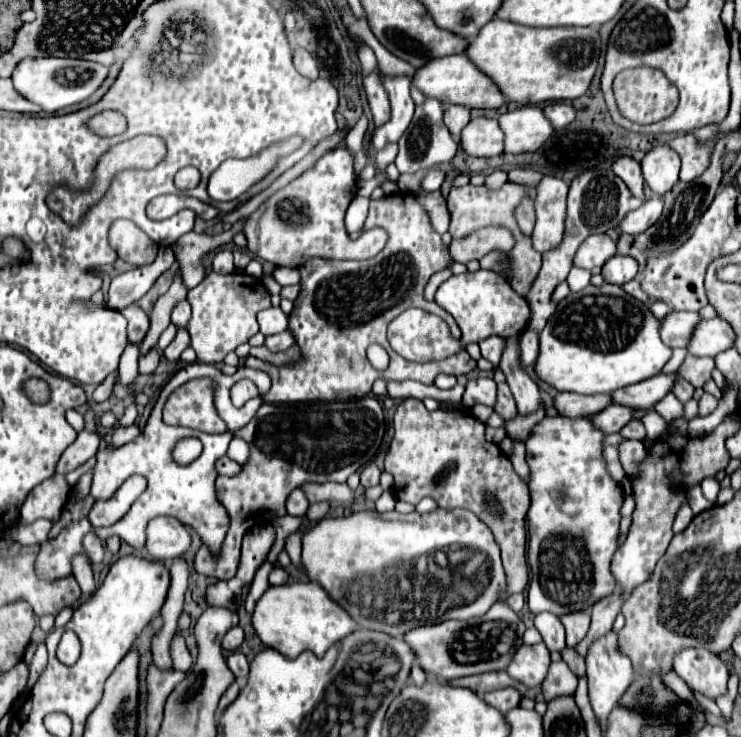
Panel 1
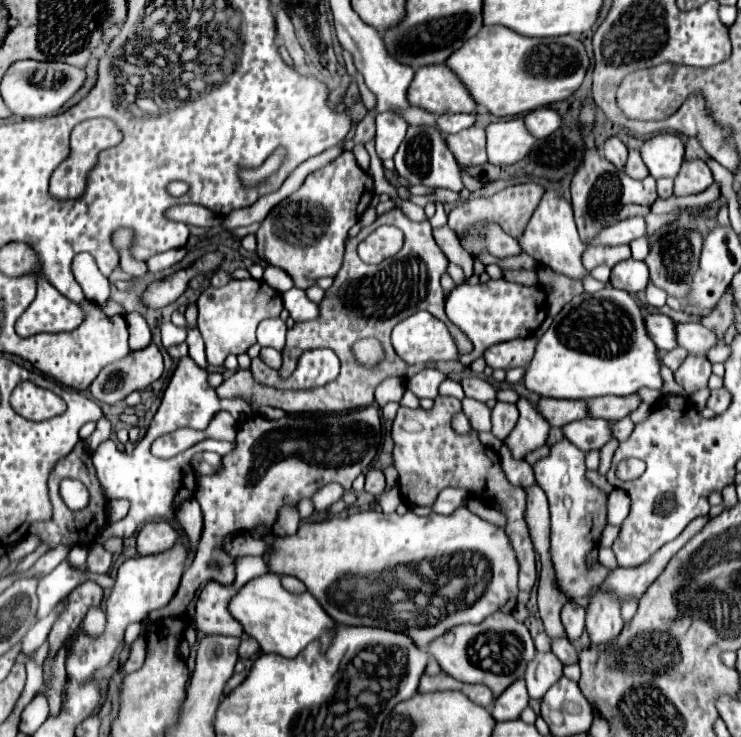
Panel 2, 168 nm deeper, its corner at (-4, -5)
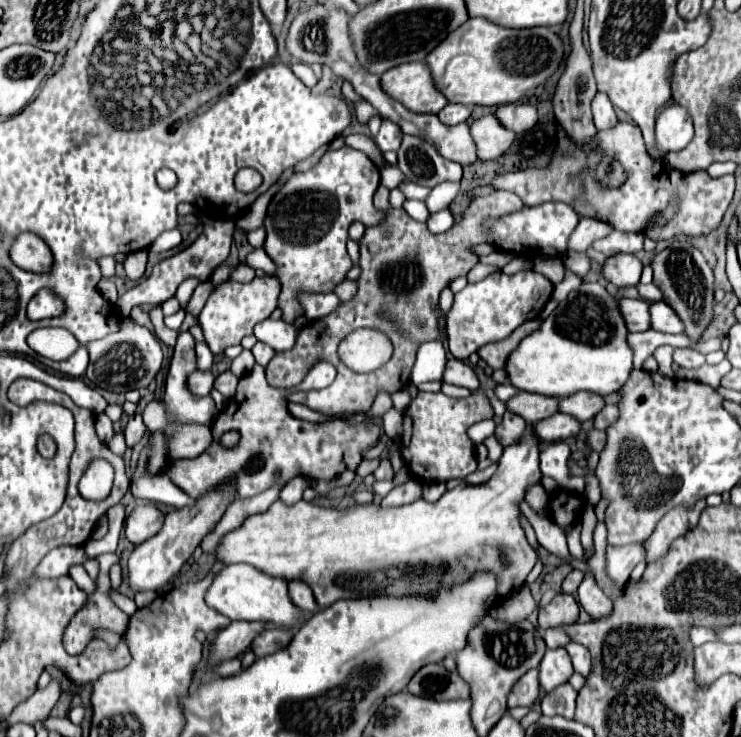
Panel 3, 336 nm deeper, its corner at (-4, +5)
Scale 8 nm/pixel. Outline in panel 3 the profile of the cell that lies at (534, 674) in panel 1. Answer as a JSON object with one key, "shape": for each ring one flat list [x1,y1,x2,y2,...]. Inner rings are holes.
{"shape":[[554,648,554,650,546,650,546,654,544,654,544,658,538,666,538,672,540,672,542,690,550,692,556,686,568,682,574,668,572,668,572,662,570,662,566,650,564,648]]}

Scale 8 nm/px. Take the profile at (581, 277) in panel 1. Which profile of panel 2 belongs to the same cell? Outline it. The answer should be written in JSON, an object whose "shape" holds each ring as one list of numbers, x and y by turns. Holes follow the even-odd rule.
{"shape":[[546,192,542,196,542,206,538,206,536,212,532,214,526,230,518,238,518,244,520,244,522,252,530,254,538,264,550,266,554,272,560,272,560,274,566,274,566,276,578,278,578,280,586,274,586,270,580,262,580,256,586,250,586,246,578,236,572,206,556,192]]}

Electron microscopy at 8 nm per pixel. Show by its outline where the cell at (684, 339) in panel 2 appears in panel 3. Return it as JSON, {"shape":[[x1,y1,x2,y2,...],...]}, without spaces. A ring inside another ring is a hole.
{"shape":[[654,302,650,306,650,316,652,316,652,328,668,334,680,334,684,332,684,322,676,312,666,304,666,302]]}

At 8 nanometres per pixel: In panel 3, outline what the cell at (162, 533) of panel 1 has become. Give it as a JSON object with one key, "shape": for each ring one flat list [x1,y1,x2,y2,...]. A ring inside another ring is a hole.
{"shape":[[142,504,126,520,126,538,132,544,142,544,148,538,156,536,162,530,162,526,164,514,152,504]]}

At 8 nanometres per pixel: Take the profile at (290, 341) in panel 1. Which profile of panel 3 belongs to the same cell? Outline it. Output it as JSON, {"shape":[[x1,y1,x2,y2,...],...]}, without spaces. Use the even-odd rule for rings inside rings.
{"shape":[[256,342,256,346,252,348,252,354,254,354,254,358,256,358,258,364,266,366,266,364,276,356,276,350,272,350,272,348,270,348,268,344,264,344,264,342]]}

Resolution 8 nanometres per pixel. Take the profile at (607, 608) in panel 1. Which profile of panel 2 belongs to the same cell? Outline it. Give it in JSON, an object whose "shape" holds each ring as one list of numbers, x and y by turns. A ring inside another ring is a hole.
{"shape":[[698,516,696,520,692,520,692,524,688,524,688,528,678,536,678,540,672,540,668,544,664,544,656,554,652,554,652,558,636,568,616,568,608,574,608,578,604,580,602,588,614,590,620,600,624,600,626,596,642,596,646,592,646,588,664,572,664,568,668,566,668,560,696,534,700,532,706,522,710,520,710,516]]}

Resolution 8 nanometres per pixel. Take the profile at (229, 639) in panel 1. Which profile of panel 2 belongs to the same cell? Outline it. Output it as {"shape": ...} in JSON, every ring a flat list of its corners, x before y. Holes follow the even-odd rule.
{"shape":[[242,638,238,654,240,654,240,658,252,658,252,656,260,654,260,644,256,640,252,640,252,638]]}

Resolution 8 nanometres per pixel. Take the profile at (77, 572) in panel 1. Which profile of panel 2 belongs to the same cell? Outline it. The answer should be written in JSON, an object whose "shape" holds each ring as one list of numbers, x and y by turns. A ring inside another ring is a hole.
{"shape":[[92,608,88,612,88,616,84,618,84,624,82,624,82,632,96,638,104,632,104,626,106,626,106,616,104,616,104,610,102,608]]}

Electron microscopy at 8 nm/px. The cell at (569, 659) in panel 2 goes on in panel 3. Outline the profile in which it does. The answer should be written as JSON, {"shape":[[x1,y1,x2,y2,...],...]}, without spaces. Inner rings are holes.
{"shape":[[568,642,564,648,566,648,568,656,572,658,574,670,576,670,576,672,580,672,582,676,588,676,590,668,592,668,592,662,590,662,590,652,588,652,584,646,576,644,576,642]]}

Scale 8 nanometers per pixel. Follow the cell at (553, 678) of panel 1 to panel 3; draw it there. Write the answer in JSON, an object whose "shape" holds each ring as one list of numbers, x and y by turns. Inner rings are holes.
{"shape":[[570,682,558,686,556,690,548,692,542,698,544,716,564,716,564,718,572,720,574,710,576,710,576,690,570,686],[554,696,556,696,556,700,554,700]]}

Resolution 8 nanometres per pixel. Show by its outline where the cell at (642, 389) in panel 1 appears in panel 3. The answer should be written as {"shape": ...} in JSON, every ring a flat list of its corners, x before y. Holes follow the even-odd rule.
{"shape":[[576,392,576,394,560,400,560,412,570,414,570,416,578,418,580,422,594,418,602,408,604,408,604,398,600,394,592,394,592,392]]}

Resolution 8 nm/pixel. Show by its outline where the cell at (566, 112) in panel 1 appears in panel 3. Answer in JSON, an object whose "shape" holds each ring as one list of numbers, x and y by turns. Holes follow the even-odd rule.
{"shape":[[506,104,496,110,500,122,514,132,526,132,538,122,538,110,530,104]]}

